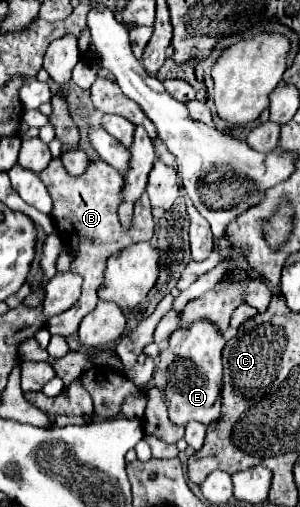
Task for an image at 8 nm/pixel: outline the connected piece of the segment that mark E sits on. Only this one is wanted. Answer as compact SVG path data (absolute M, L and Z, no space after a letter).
M198 321L186 329L176 329L170 335L168 349L160 353L158 367L152 377L154 387L166 391L166 407L174 425L198 421L210 425L220 417L220 387L222 387L222 335L210 321Z

